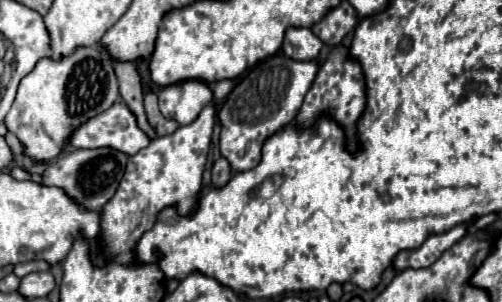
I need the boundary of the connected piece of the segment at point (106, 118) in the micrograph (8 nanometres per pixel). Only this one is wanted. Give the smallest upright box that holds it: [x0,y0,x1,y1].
[69,101,149,155]

